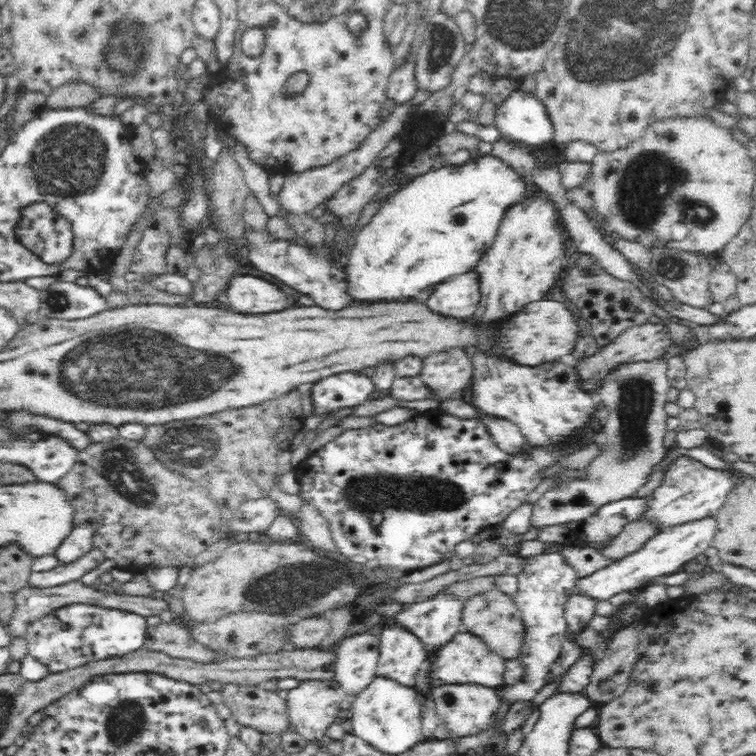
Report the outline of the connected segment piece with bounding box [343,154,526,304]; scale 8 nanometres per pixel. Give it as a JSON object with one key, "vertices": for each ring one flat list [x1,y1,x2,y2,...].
{"vertices":[[482,154,475,159,468,160,464,166,443,166,412,178,405,187,398,189,384,201,382,207,372,216,370,222,355,237,356,244,352,246,350,254,344,259,343,271,345,282,348,282,348,286,345,286,346,294,356,302,370,302,370,304,372,302,398,302,398,300,404,300,404,298,416,298,418,294,428,292,432,286,436,286,440,282,446,282,446,280,450,280,458,274,474,270,478,262,484,257,486,250,494,242,494,238,498,234,500,220,504,216,504,210,508,208,508,204,518,202,524,198,525,191,526,187,522,177,518,176,512,168,508,168,502,160,498,160,498,157,492,154]]}

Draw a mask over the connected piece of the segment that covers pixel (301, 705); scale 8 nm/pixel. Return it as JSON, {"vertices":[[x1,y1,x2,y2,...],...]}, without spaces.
{"vertices":[[322,680,300,681,298,686,285,692,284,697,287,702,287,713,289,722,294,726,295,732,302,735,307,743,323,745,327,742,328,726,338,722,342,715,340,702,342,698,338,692]]}

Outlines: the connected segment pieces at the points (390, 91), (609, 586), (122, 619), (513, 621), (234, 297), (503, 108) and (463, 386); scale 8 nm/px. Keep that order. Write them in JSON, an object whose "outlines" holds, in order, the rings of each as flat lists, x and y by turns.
{"outlines":[[[414,60,406,61,392,72,385,88,385,98,392,100,396,106,407,104,416,94,417,86,414,78]],[[715,517,704,518,680,527,676,526,675,529,665,529,662,533,656,533,650,540,647,540,644,546,636,552,610,562,588,576,578,574,573,586,573,593,584,595,596,602,608,601,612,596,621,592,638,593,651,584,654,578,681,571,686,562,690,562,711,546,716,530]],[[72,604,53,610,36,622,32,621,24,637,28,654,45,664,50,673,59,673,95,660,142,649,146,627,146,617,139,614,88,604]],[[494,588,463,602,462,624,469,633,480,637,492,650,503,658,517,658,520,654,521,642,525,637,525,628,520,611,512,596]],[[236,274,230,279,223,296,230,308,240,314,268,314,290,306,288,296,281,289,254,275]],[[514,91,498,106,493,125,510,143,536,146,553,140,552,123,532,92]],[[462,350,432,354,424,358,420,378,430,390,430,400,444,402,456,395,456,392,468,389,472,380,472,360]]]}

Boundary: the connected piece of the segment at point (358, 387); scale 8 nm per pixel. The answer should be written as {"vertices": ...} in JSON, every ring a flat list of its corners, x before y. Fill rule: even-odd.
{"vertices":[[344,372,320,380,312,388,316,405,314,416,326,415,326,412,336,412,344,407,359,409,373,391,372,379,360,372]]}

